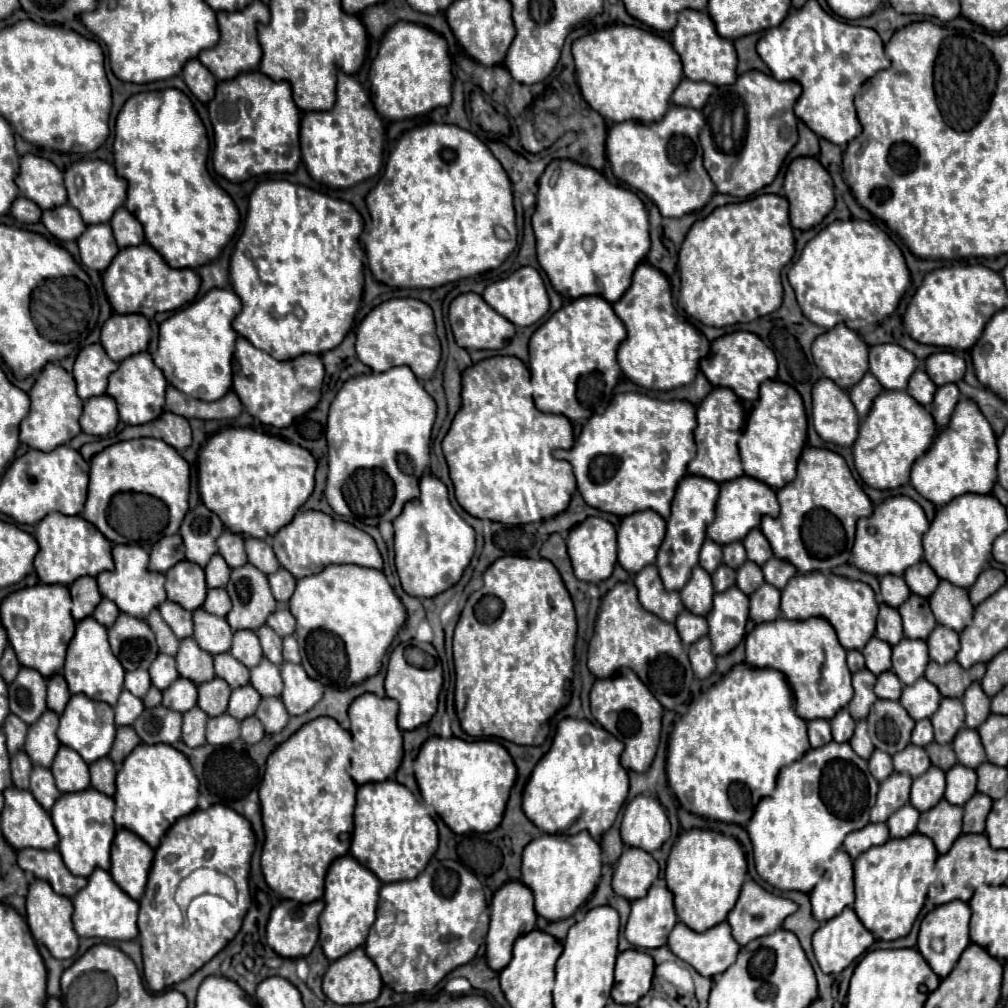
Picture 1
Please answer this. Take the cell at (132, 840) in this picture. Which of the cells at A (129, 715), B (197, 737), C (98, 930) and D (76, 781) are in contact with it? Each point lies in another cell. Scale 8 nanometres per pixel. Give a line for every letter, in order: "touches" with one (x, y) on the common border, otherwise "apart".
A: apart
B: apart
C: touches (120, 886)
D: apart

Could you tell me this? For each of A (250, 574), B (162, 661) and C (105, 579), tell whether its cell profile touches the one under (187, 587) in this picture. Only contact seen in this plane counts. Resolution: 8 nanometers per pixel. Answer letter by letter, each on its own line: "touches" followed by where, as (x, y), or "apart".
A: apart
B: apart
C: touches (164, 586)

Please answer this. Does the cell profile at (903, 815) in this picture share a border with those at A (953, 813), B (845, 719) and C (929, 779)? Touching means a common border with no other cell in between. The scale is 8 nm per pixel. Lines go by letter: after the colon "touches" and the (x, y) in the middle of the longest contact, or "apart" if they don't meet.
A: touches (917, 822)
B: apart
C: touches (914, 806)

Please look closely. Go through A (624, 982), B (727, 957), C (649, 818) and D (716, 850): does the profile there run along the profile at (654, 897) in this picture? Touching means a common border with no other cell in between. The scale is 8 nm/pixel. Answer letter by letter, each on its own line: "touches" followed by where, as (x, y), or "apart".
A: touches (640, 948)
B: touches (669, 932)
C: apart
D: touches (673, 900)

